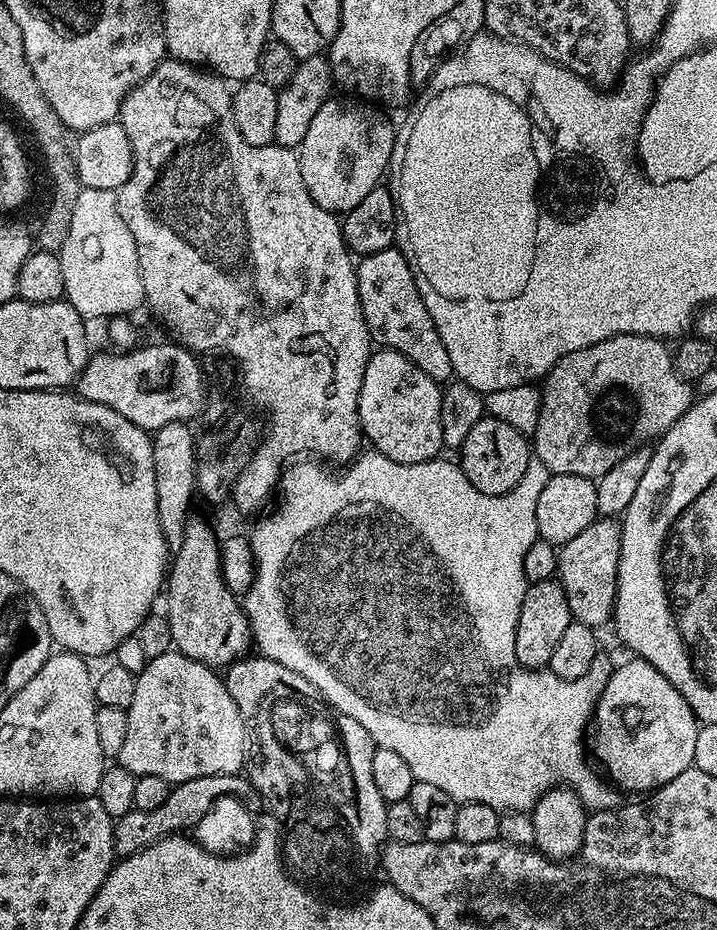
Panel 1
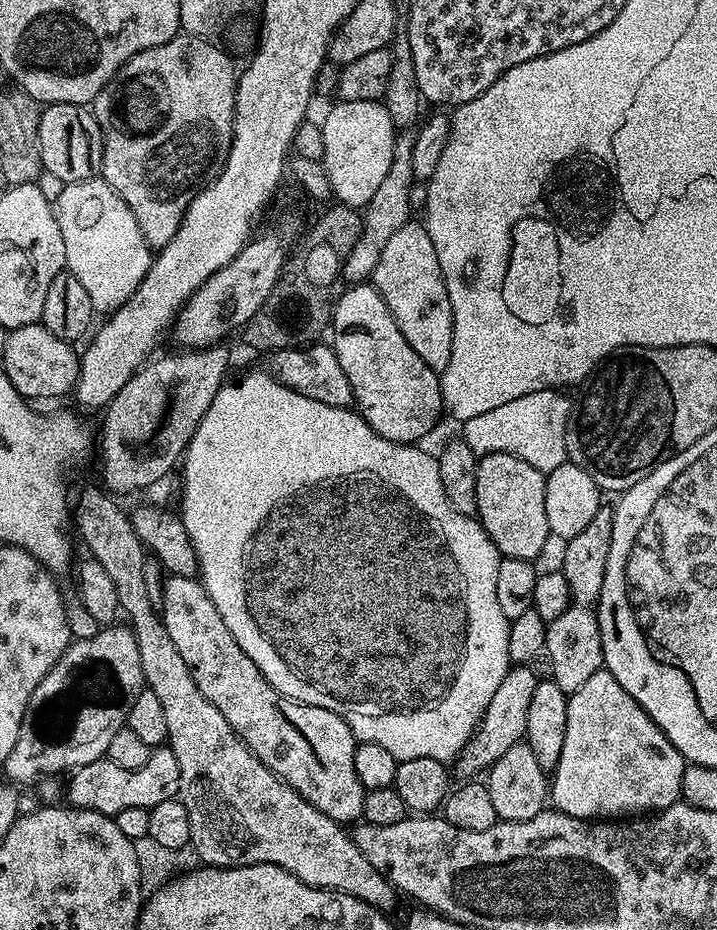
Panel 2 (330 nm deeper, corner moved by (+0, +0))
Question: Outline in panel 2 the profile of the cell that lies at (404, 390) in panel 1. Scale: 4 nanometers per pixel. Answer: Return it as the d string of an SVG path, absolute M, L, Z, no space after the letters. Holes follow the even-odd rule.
M353 283L345 288L331 309L330 346L346 370L355 411L382 438L395 444L416 444L435 430L444 412L440 377L410 350L410 342L402 338L398 322L371 283Z

